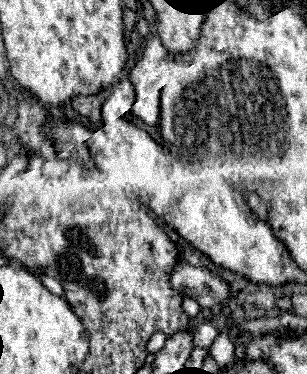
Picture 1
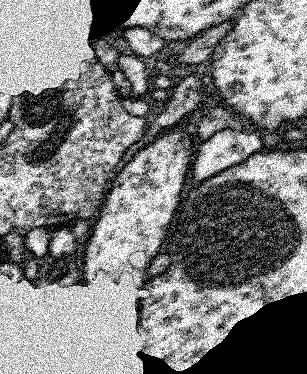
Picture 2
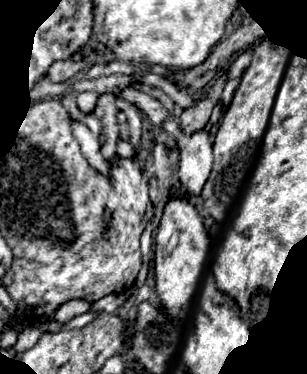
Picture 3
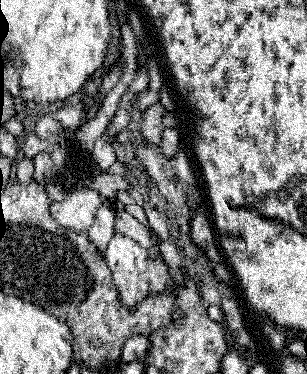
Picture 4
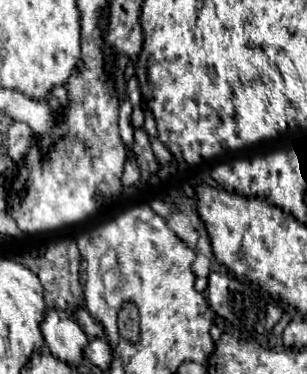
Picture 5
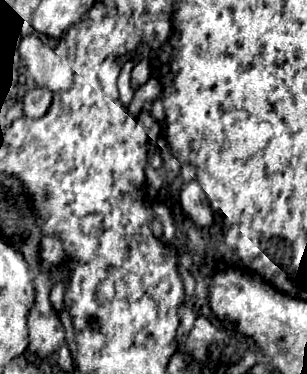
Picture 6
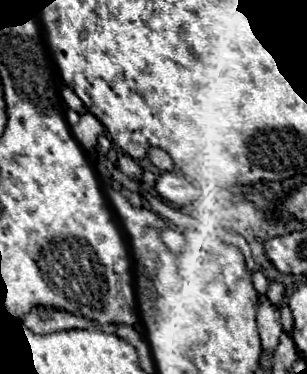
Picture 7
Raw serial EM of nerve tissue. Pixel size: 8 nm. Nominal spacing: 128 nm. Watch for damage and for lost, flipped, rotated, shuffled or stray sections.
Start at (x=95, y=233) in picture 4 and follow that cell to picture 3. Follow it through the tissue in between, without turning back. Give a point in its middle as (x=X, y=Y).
(x=106, y=112)

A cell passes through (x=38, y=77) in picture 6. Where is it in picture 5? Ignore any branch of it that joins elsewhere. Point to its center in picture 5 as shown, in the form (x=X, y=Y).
(x=39, y=115)

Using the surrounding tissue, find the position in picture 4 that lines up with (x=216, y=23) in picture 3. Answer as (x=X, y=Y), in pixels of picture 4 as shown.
(x=111, y=28)

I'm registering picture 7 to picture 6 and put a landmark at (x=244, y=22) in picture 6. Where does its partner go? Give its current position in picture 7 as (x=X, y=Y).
(x=98, y=22)

